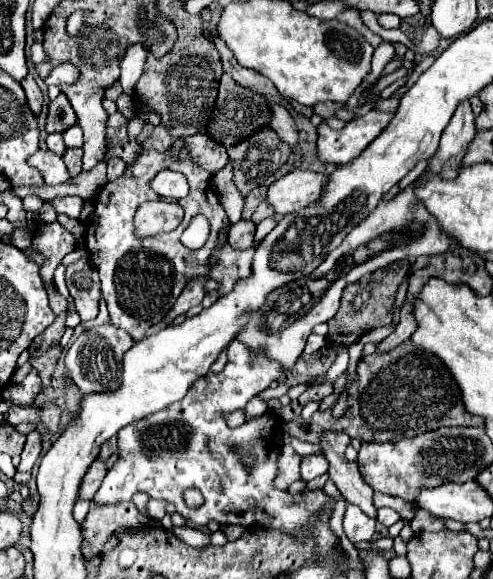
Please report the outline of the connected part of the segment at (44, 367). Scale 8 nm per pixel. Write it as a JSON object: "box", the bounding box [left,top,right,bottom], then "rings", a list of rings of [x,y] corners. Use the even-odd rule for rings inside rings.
{"box":[30,342,62,390],"rings":[[[56,342],[56,346],[48,348],[44,354],[30,358],[32,368],[38,372],[38,376],[42,380],[42,390],[50,386],[50,378],[52,378],[52,372],[56,368],[56,362],[60,356],[62,356],[62,346],[60,346],[60,342]]]}

